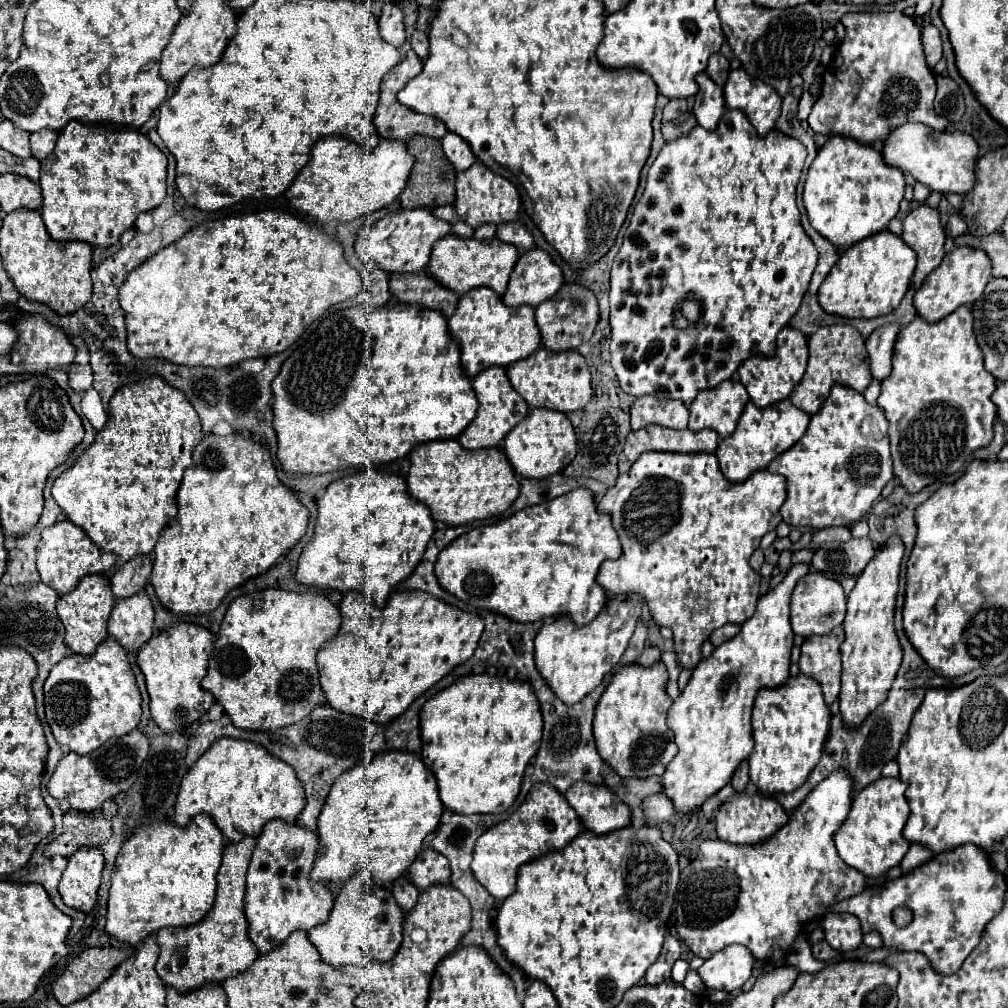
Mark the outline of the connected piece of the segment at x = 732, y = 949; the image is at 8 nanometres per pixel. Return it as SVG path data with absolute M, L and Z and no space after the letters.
M729 945L705 961L697 973L709 989L721 989L729 993L741 989L743 983L751 977L753 963L755 961L749 957L749 949L743 945Z

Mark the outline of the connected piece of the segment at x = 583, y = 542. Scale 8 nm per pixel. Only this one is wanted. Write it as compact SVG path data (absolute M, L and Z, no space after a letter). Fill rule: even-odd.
M575 489L557 499L525 507L509 519L479 525L457 537L449 549L441 551L435 575L441 587L459 601L507 615L517 623L533 623L547 617L569 615L573 621L577 621L577 627L583 627L591 623L607 603L607 593L595 583L599 565L605 559L617 559L619 555L621 543L613 529L611 517L597 513L591 491Z

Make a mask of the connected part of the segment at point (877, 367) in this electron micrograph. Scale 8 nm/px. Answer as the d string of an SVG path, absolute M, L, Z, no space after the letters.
M883 325L881 329L873 331L865 343L869 353L871 377L879 383L887 379L891 373L891 355L893 355L897 333L899 333L899 325Z

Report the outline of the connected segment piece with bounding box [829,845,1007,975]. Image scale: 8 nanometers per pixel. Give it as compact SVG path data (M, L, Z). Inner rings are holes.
M961 845L953 851L931 857L921 867L885 885L867 887L863 893L843 899L829 907L831 913L851 913L859 919L863 933L877 931L887 949L899 953L923 953L933 971L951 975L967 955L977 947L987 923L1003 909L1005 879L989 865L989 855L975 845ZM905 905L913 911L913 921L907 927L893 923L893 909Z

